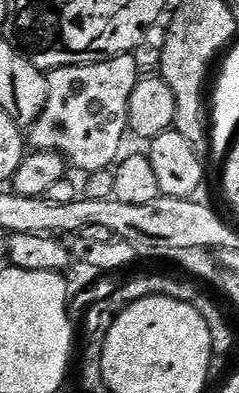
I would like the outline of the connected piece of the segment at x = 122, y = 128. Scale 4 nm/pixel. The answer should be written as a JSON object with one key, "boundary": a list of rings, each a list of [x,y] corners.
{"boundary":[[[135,53],[119,54],[117,58],[107,58],[104,61],[90,63],[87,66],[62,66],[58,70],[51,71],[51,73],[47,75],[48,95],[46,96],[43,112],[39,114],[36,121],[31,123],[30,126],[28,134],[29,145],[37,151],[54,151],[59,153],[73,167],[75,165],[78,169],[86,171],[86,174],[107,171],[119,159],[122,152],[120,151],[120,144],[124,134],[126,135],[128,130],[128,101],[130,100],[130,92],[134,92],[138,81],[138,73],[136,74],[136,57],[137,55]]]}

